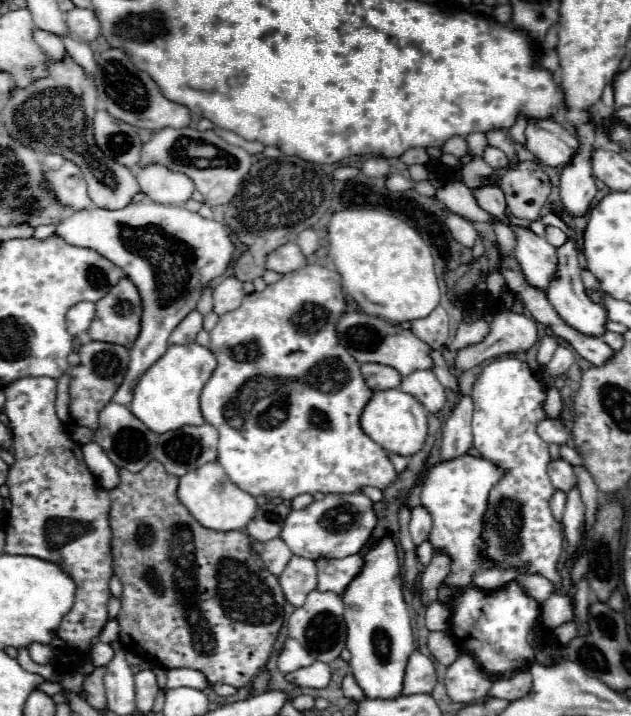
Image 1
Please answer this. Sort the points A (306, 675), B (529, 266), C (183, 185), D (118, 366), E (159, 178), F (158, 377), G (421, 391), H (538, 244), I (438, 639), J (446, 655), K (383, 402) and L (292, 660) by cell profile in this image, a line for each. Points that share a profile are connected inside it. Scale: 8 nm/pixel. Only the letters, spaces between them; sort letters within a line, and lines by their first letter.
A
B H
C E
D
F
G
I J
K
L

